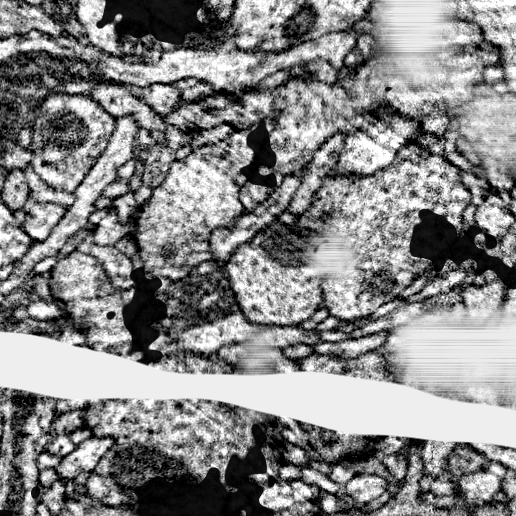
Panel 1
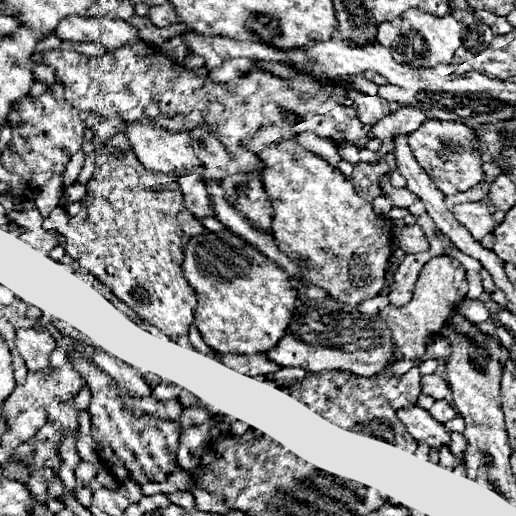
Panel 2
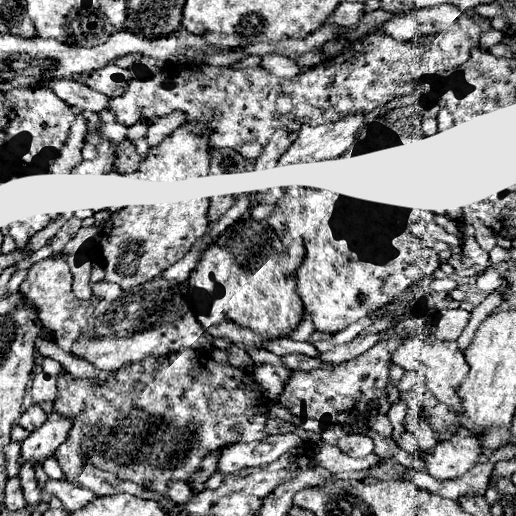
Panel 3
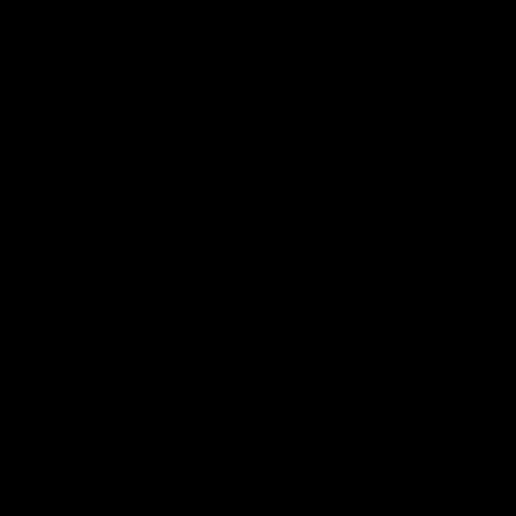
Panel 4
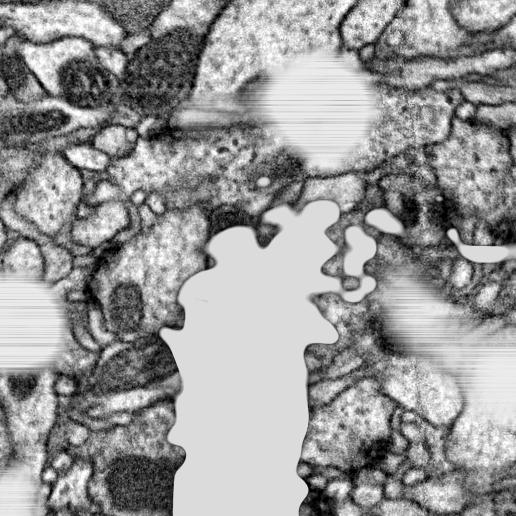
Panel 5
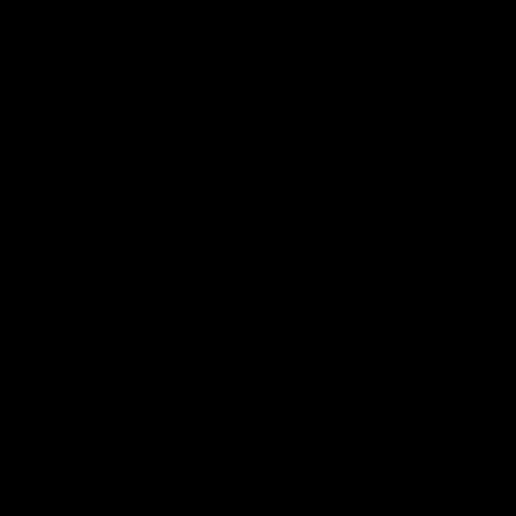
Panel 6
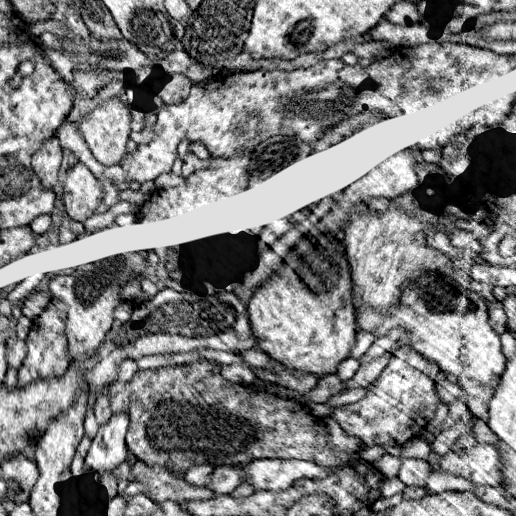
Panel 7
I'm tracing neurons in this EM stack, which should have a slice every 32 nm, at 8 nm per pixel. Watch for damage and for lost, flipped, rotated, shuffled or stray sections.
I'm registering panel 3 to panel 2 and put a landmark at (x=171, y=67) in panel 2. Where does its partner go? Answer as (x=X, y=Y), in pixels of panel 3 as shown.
(x=333, y=63)

